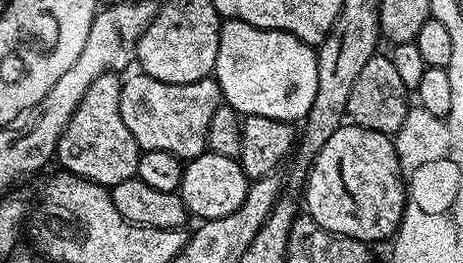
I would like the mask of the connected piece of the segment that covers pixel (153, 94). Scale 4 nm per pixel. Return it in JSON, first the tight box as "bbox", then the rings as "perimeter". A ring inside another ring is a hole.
{"bbox":[120,74,224,162],"perimeter":[[[145,74],[137,75],[127,75],[122,80],[120,118],[132,130],[139,149],[142,152],[164,150],[186,162],[207,151],[206,135],[212,114],[224,104],[218,81],[207,78],[194,84],[169,84]]]}

